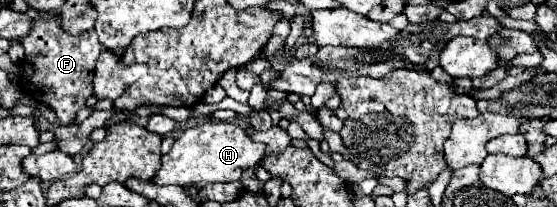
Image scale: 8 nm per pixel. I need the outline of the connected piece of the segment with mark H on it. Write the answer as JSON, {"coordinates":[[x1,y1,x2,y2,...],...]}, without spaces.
{"coordinates":[[202,122,186,128,174,142,172,150,162,156,162,166,150,182,156,186,176,184,208,184,208,182,236,182,242,172,264,158,264,146,254,142,240,126,230,122]]}

